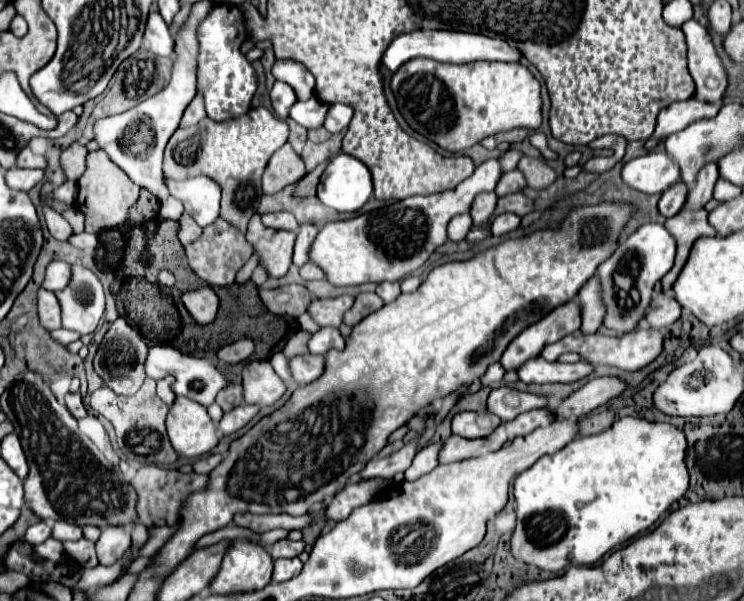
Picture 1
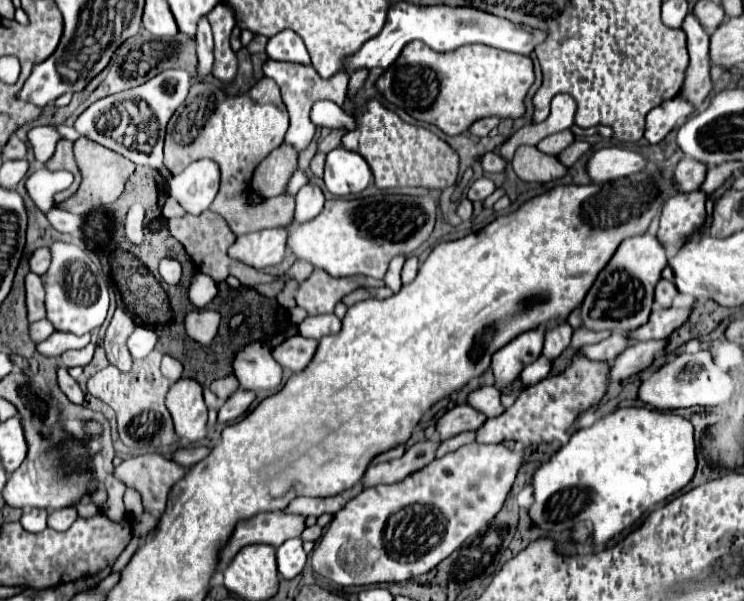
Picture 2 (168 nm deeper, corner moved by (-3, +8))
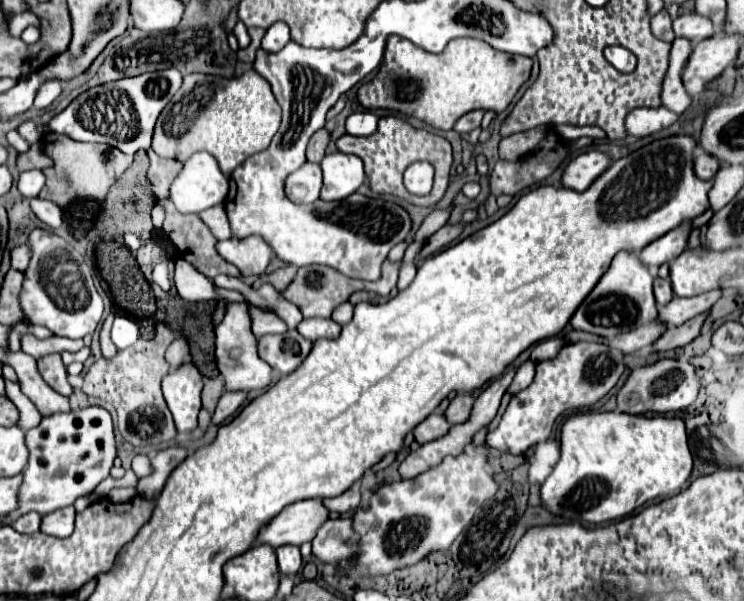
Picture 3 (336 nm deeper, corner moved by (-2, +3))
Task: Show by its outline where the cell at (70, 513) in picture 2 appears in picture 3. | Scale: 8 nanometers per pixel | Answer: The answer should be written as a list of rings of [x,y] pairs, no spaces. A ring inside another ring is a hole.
[[[66,506],[62,510],[56,510],[56,512],[50,512],[46,516],[42,516],[42,526],[40,530],[50,534],[50,536],[58,536],[58,538],[66,538],[72,534],[74,530],[74,516],[76,516],[76,510],[74,506]]]

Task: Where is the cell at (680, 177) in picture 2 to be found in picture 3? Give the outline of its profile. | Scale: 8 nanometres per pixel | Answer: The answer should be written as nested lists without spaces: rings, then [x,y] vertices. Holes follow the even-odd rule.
[[[702,152],[702,154],[698,154],[696,160],[694,160],[696,176],[702,178],[702,180],[712,180],[714,174],[718,172],[718,168],[720,168],[720,162],[718,162],[718,158],[714,158],[712,154]]]

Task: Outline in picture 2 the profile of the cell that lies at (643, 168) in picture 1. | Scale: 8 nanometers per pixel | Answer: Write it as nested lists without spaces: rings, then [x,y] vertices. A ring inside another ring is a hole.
[[[607,147],[597,153],[587,163],[587,173],[595,183],[607,183],[615,179],[629,177],[647,167],[647,159],[635,151],[623,147]]]

